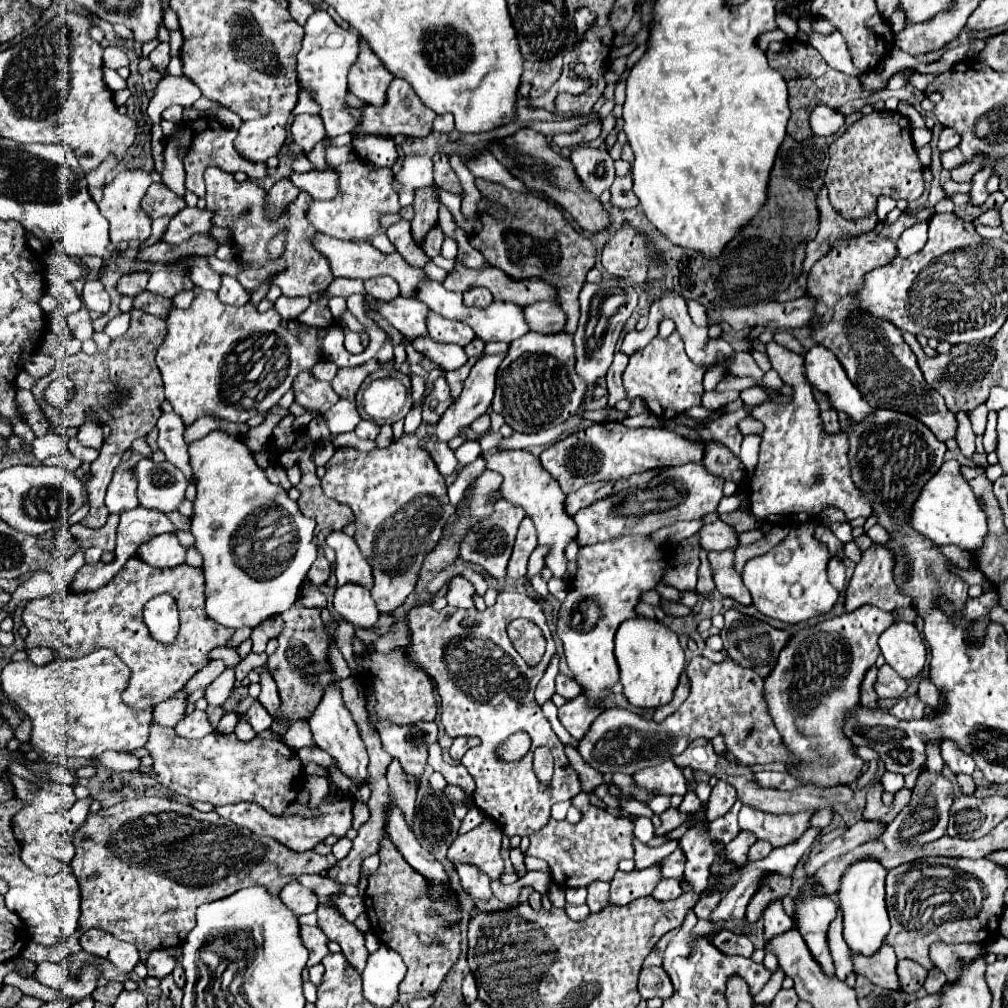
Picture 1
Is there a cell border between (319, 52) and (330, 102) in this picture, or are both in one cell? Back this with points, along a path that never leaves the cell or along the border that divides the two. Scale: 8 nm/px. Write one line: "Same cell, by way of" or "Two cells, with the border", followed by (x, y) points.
Same cell, by way of (330, 91)

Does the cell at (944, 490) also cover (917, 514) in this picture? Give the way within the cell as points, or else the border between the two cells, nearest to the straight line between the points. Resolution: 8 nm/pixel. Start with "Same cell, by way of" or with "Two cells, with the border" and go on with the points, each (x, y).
Same cell, by way of (918, 514)

